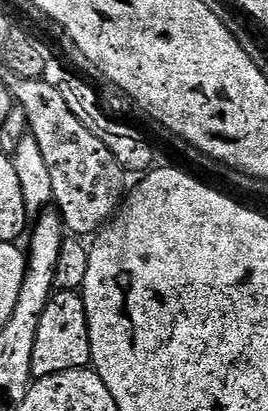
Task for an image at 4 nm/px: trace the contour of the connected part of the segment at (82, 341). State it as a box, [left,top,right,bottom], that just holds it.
[33,291,91,378]

